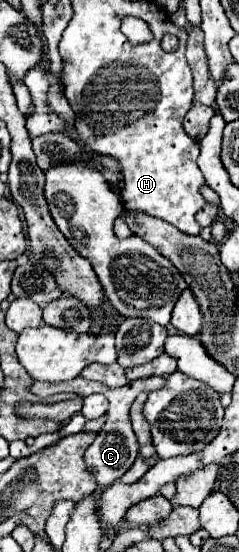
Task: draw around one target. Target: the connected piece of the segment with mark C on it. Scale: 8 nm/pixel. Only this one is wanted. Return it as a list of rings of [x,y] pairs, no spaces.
[[[77,376],[75,380],[71,382],[63,382],[63,384],[57,384],[59,392],[73,392],[73,394],[79,394],[79,396],[89,396],[93,392],[101,392],[103,396],[107,396],[109,400],[109,418],[105,422],[105,426],[101,428],[101,432],[97,434],[97,438],[93,440],[93,444],[85,450],[85,464],[87,464],[87,470],[95,476],[97,480],[97,486],[105,488],[105,486],[111,486],[115,480],[119,480],[135,462],[137,458],[137,452],[139,452],[139,444],[137,444],[137,438],[131,430],[131,422],[129,422],[129,408],[133,404],[133,400],[141,394],[141,392],[153,392],[153,390],[159,390],[161,386],[165,384],[165,376],[149,376],[149,378],[139,378],[139,380],[133,380],[133,382],[127,382],[125,386],[121,388],[107,388],[99,382],[89,382],[81,376]]]

